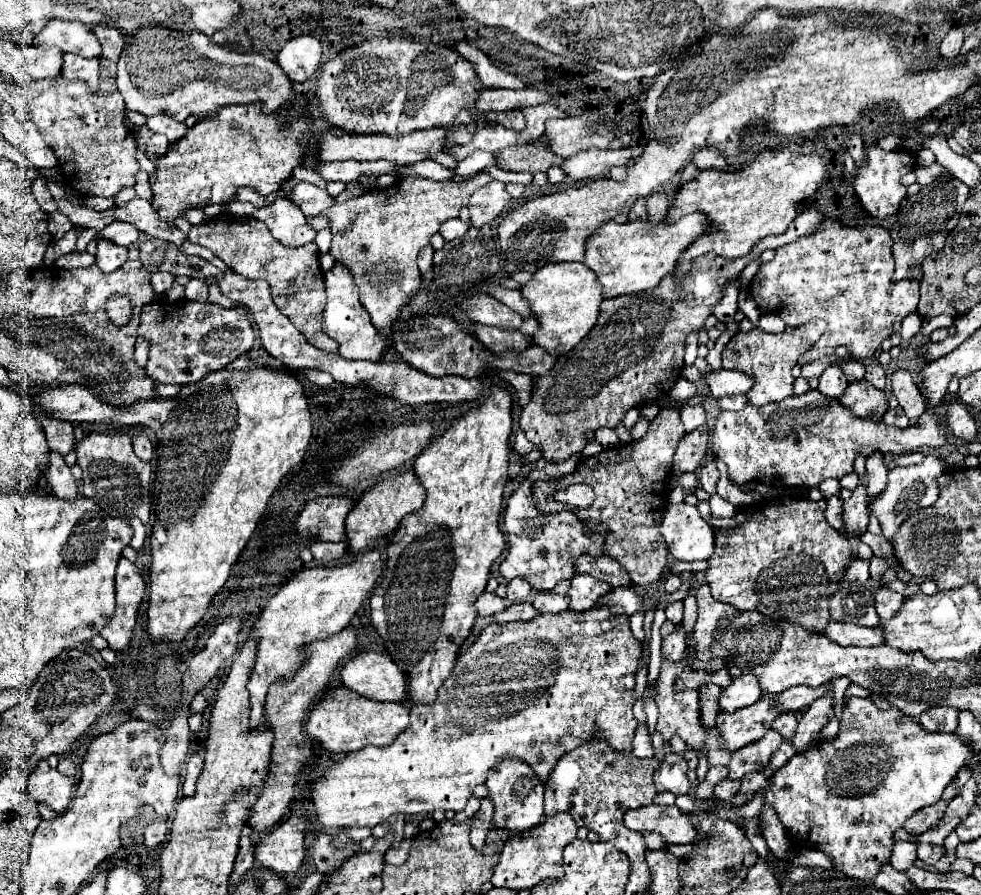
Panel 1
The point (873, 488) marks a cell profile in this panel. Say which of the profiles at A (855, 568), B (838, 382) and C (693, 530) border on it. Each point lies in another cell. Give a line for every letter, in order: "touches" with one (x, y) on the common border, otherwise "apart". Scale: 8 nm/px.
A: apart
B: apart
C: apart

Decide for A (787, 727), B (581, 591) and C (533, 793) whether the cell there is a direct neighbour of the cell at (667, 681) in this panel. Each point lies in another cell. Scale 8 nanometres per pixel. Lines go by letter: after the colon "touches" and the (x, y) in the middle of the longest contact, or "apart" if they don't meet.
A: apart
B: apart
C: apart

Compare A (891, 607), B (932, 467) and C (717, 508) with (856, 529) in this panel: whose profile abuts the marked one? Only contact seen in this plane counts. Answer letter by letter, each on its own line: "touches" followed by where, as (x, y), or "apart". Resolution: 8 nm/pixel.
A: apart
B: touches (868, 508)
C: apart

